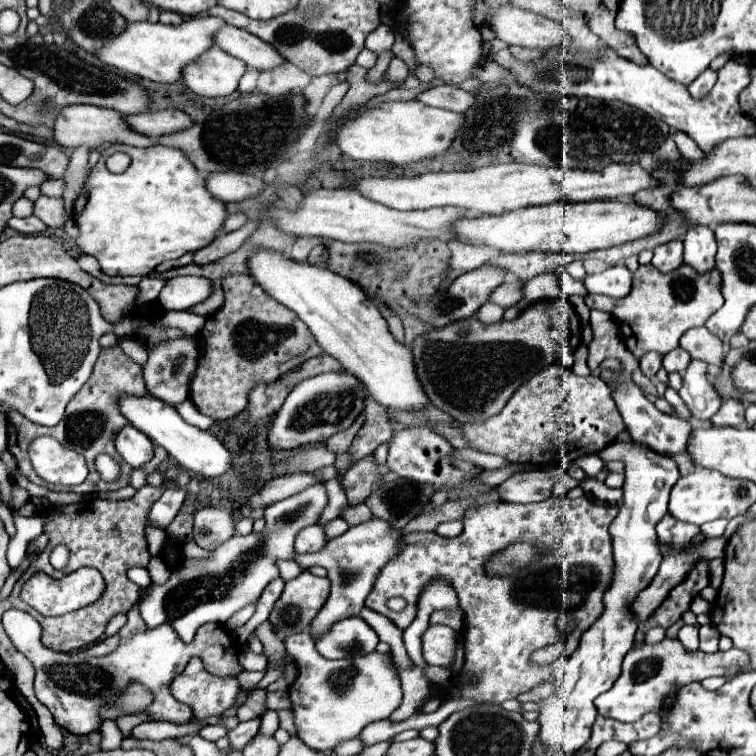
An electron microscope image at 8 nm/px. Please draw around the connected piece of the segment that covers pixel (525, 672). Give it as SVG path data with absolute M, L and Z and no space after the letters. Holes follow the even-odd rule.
M551 496L545 502L537 504L509 504L495 502L479 508L469 508L465 514L465 530L457 538L441 538L437 532L417 532L407 534L401 544L401 552L395 560L391 560L381 574L367 598L367 606L387 618L401 630L405 630L413 616L417 616L417 600L423 590L433 580L447 582L459 598L459 606L465 614L465 666L459 676L459 694L461 698L473 698L477 702L495 702L501 704L509 698L517 698L521 692L531 690L541 684L537 680L537 666L531 666L531 652L551 646L559 640L565 644L565 654L573 654L581 634L603 614L603 594L609 590L613 582L613 544L609 526L617 516L615 506L599 506L587 496L569 500ZM511 544L529 544L539 550L539 558L529 566L521 568L519 574L511 576L489 576L485 564L499 550L505 550ZM393 596L401 596L407 600L407 608L403 612L391 612L387 600ZM559 616L571 616L575 620L575 628L569 636L561 638L557 620Z

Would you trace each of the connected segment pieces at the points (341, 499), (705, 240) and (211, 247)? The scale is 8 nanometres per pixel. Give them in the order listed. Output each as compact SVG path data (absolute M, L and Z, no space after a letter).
M329 480L324 483L329 498L329 504L327 508L323 510L321 518L319 518L319 524L327 524L329 520L337 518L345 506L347 506L347 496L345 496L345 490L341 486L338 480Z
M709 226L691 228L683 244L685 244L685 262L697 268L697 272L711 270L715 266L717 240L715 240L715 232Z
M257 220L247 222L243 228L239 228L239 230L235 230L235 232L219 234L211 244L207 244L205 248L201 248L201 250L195 252L193 262L195 262L195 264L209 264L209 262L215 262L215 260L231 254L233 250L237 250L237 248L247 240L247 236L249 236L255 228L257 228Z

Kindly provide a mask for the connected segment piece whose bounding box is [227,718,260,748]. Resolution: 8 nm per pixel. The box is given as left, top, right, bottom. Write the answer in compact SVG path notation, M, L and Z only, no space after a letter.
M260 719L249 720L249 722L239 722L233 730L229 730L229 740L231 740L231 746L235 746L235 748L241 748L241 746L245 746L249 740L251 740L251 736L255 736L257 734L257 730L259 730L259 722Z

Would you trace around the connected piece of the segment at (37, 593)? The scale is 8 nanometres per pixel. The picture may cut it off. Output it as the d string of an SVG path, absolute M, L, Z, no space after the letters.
M79 568L59 580L53 580L51 576L37 572L33 578L29 578L25 582L25 586L21 590L21 600L45 616L63 616L63 614L79 610L87 604L93 604L103 594L103 588L105 588L103 576L95 568Z

